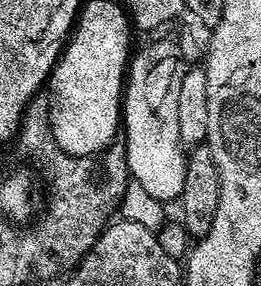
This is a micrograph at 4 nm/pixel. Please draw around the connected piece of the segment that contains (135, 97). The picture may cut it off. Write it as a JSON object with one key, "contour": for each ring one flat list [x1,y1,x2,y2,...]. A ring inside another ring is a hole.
{"contour":[[175,40,150,42,137,57,135,54,131,58,126,92,122,97,122,133,126,138,131,180,145,188,149,195,154,195,154,199,165,203,175,202,182,191,182,183,186,183,186,147,178,135,178,90,182,88,182,75,186,68,183,59,182,50]]}

